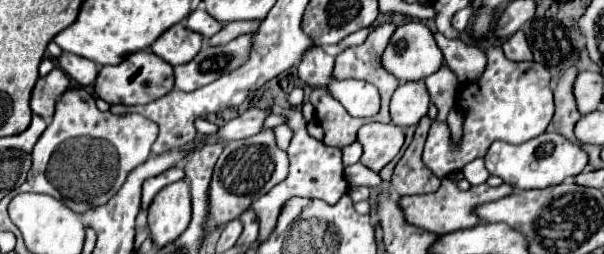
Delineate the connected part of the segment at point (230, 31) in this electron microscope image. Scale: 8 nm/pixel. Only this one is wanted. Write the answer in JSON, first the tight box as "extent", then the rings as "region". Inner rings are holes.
{"extent":[206,21,258,45],"region":[[[234,21],[226,27],[222,27],[222,31],[218,31],[214,37],[210,37],[206,43],[208,45],[226,45],[232,39],[246,35],[246,33],[254,33],[254,29],[258,29],[258,21]]]}

